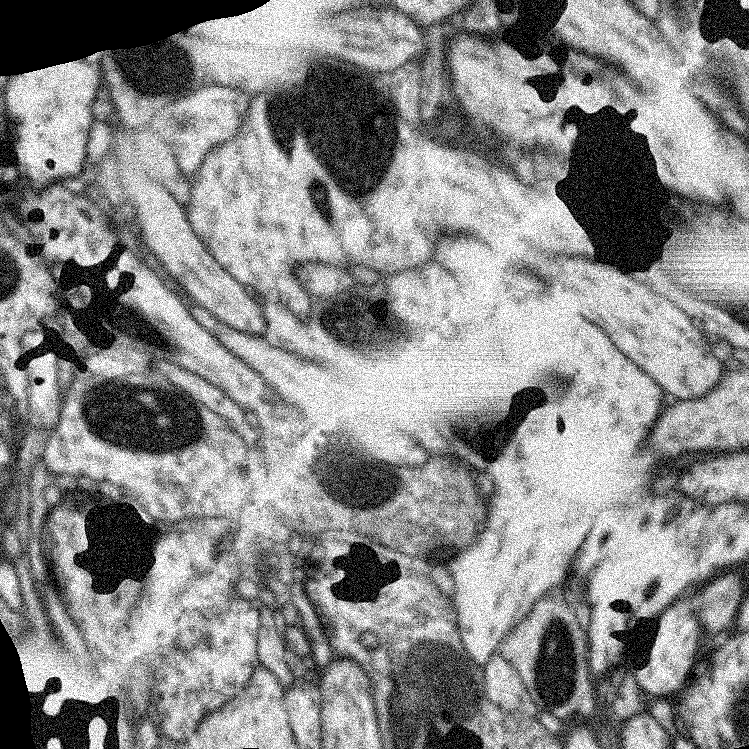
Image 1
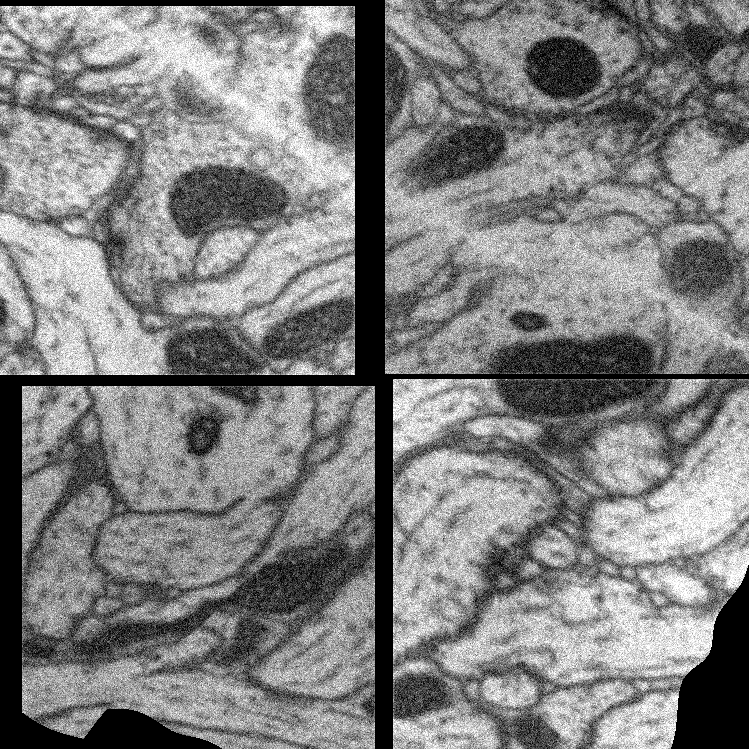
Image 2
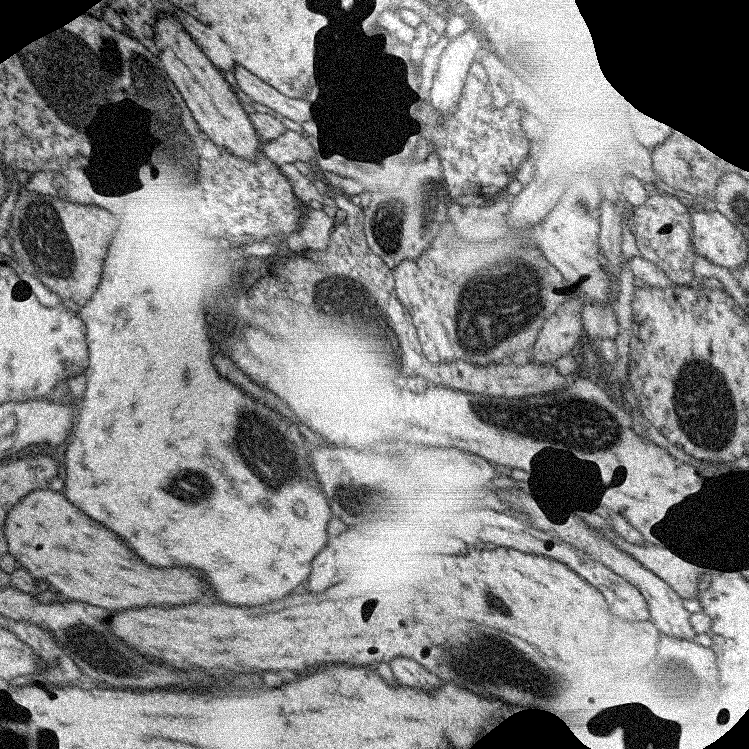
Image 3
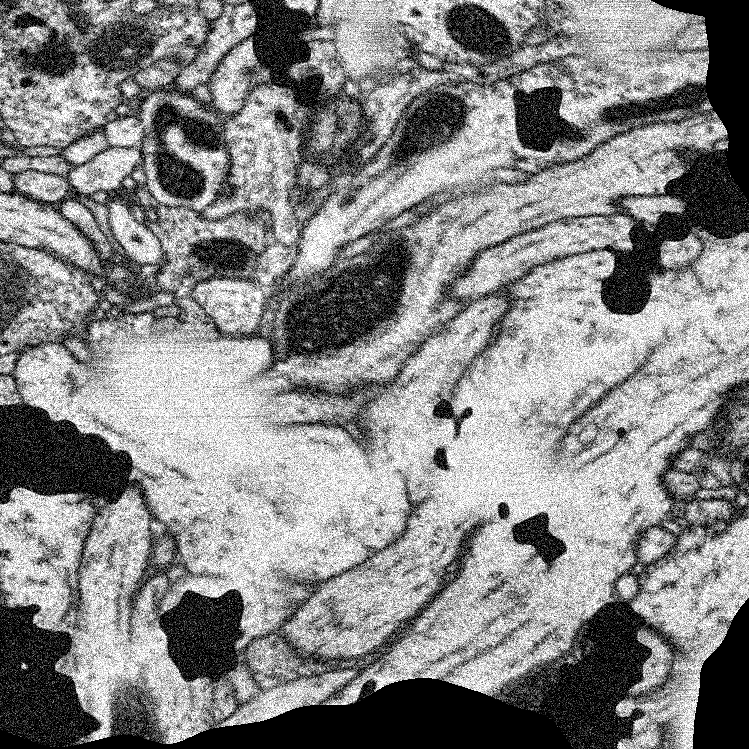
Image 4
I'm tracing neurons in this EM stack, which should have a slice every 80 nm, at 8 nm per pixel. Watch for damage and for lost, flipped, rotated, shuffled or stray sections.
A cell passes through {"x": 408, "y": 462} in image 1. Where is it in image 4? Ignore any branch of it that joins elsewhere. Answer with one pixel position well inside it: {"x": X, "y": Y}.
{"x": 233, "y": 307}

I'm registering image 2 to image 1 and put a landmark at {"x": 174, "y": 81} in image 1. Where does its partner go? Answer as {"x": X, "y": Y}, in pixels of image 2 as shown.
{"x": 675, "y": 276}

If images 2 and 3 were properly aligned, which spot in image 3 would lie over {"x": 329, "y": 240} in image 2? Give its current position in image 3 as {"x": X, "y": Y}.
{"x": 421, "y": 428}

